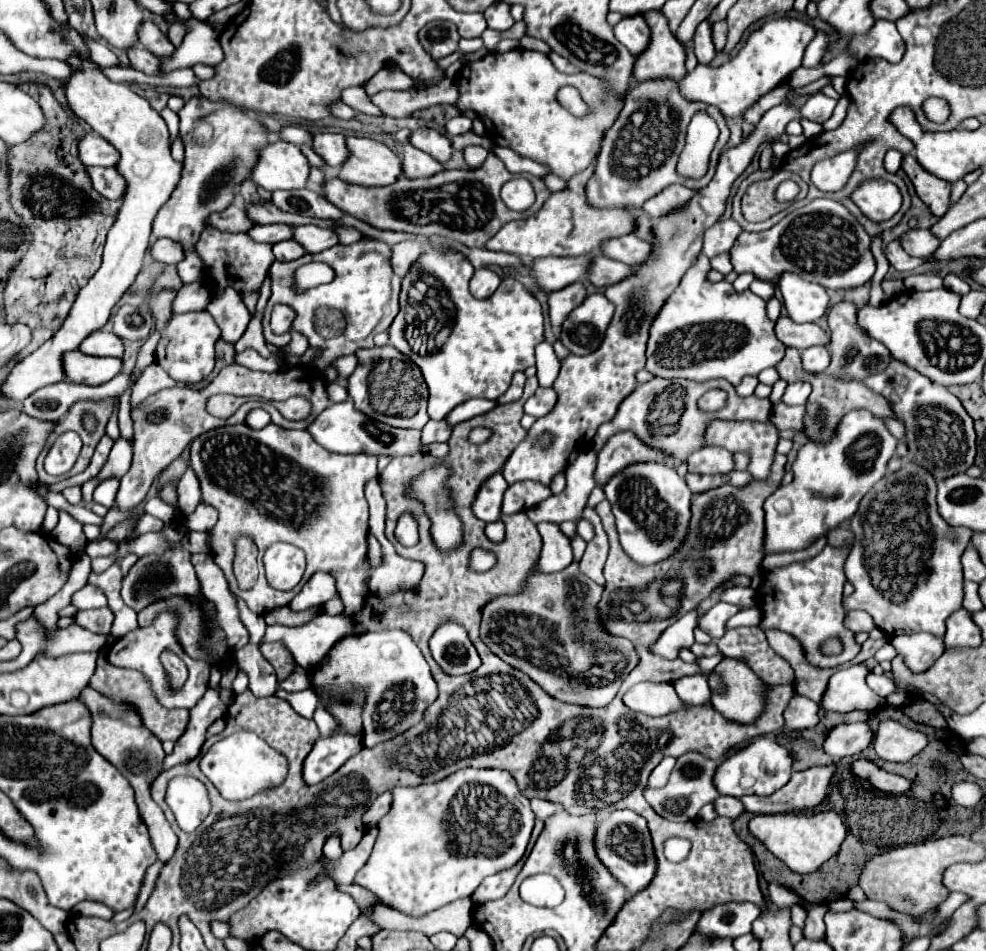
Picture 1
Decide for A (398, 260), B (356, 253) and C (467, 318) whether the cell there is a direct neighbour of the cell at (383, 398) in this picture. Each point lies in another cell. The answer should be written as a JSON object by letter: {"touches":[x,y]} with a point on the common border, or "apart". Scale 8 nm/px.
{"A":"apart","B":{"touches":[364,349]},"C":{"touches":[420,372]}}

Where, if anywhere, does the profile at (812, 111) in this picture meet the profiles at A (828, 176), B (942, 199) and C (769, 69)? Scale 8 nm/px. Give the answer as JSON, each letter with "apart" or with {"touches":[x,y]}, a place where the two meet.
{"A":"apart","B":"apart","C":"apart"}

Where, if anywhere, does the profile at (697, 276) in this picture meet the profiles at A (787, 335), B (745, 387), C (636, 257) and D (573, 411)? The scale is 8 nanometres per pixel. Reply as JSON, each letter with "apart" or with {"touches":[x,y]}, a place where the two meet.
{"A":{"touches":[778,338]},"B":{"touches":[744,377]},"C":"apart","D":{"touches":[663,305]}}

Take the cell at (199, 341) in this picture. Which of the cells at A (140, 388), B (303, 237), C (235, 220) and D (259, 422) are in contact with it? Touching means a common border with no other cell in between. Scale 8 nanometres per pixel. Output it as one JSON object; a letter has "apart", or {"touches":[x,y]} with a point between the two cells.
{"A":{"touches":[168,373]},"B":"apart","C":"apart","D":"apart"}

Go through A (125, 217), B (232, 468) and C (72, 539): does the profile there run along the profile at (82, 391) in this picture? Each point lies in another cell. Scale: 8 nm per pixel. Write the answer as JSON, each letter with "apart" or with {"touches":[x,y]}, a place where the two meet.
{"A":{"touches":[41,388]},"B":"apart","C":"apart"}

